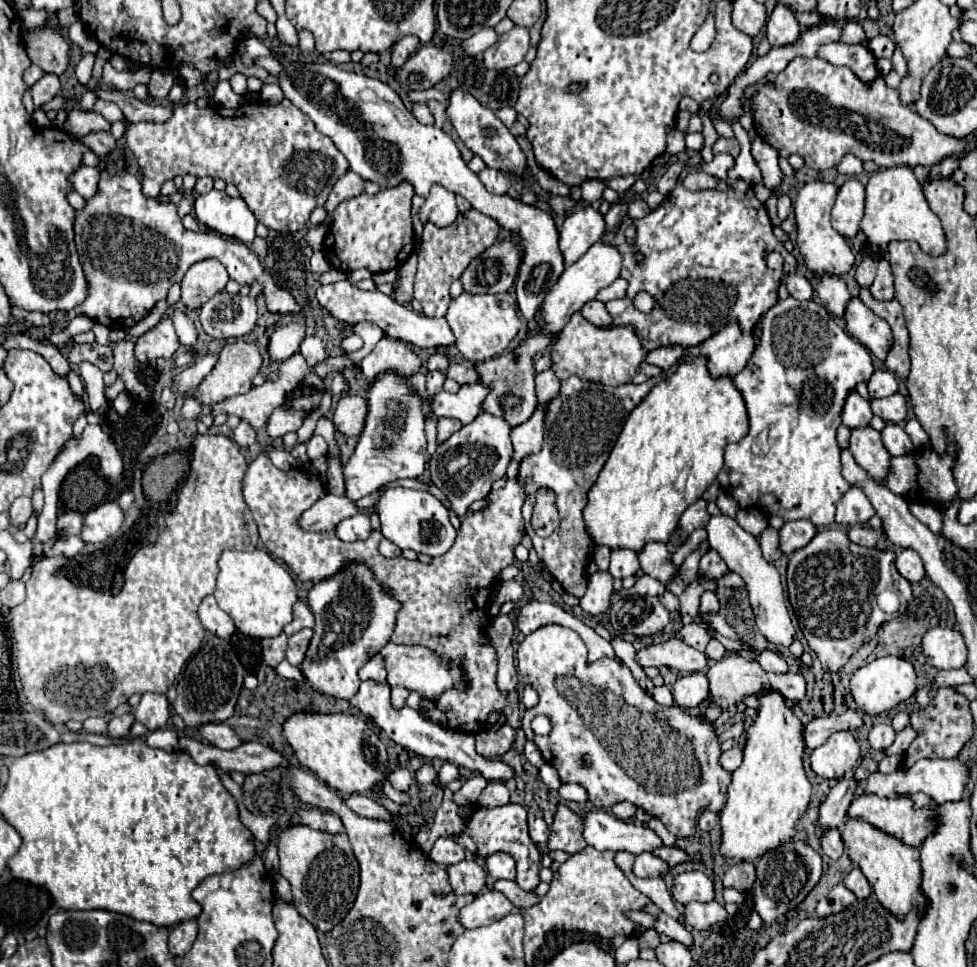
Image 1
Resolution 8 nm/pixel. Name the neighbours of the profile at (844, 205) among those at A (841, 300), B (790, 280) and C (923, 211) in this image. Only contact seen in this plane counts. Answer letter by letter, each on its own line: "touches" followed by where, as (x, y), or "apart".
A: apart
B: apart
C: touches (864, 207)

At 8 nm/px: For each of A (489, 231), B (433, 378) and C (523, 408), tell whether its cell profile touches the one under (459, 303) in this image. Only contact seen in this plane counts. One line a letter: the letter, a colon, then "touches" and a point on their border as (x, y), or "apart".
A: touches (447, 307)
B: apart
C: touches (492, 358)

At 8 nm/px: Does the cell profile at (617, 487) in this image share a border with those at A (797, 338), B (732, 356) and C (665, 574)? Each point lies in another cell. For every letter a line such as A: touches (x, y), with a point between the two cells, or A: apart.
A: touches (748, 425)
B: touches (707, 366)
C: touches (649, 541)

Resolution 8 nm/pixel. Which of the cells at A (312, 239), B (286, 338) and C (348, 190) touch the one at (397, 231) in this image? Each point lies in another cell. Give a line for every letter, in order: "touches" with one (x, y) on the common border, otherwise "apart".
A: touches (324, 238)
B: apart
C: touches (345, 199)

